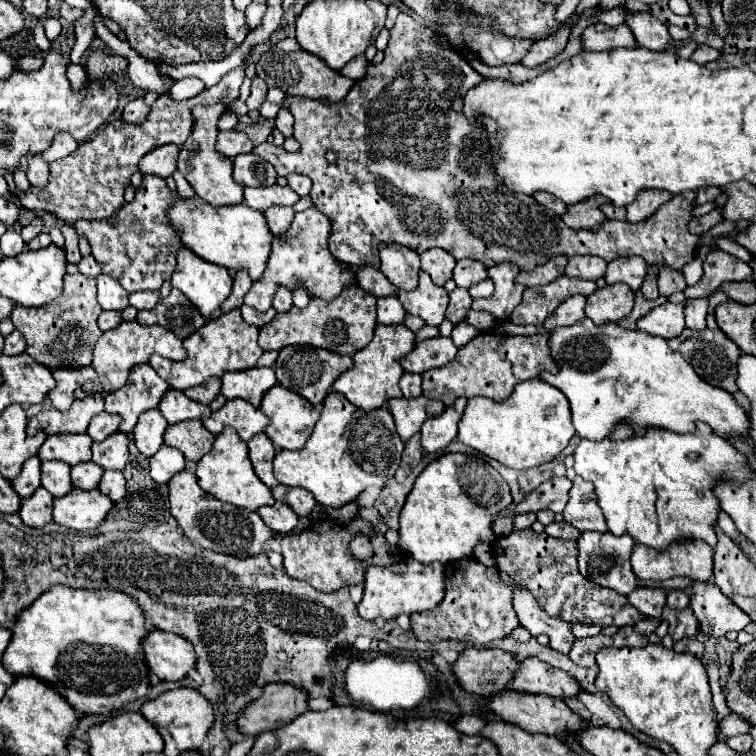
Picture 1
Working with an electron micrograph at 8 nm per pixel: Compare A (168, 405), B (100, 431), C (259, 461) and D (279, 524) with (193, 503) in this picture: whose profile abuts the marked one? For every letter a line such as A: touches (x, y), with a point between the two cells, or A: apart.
A: apart
B: apart
C: apart
D: touches (265, 523)

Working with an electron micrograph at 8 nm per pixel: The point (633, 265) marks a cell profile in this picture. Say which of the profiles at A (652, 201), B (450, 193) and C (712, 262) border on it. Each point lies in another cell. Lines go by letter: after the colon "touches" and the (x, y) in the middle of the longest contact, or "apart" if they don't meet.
A: apart
B: touches (632, 256)
C: apart

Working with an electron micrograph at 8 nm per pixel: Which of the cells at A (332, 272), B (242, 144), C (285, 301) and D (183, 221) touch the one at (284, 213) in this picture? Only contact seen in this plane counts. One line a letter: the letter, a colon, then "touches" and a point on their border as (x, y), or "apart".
A: touches (289, 226)
B: apart
C: apart
D: touches (267, 224)

